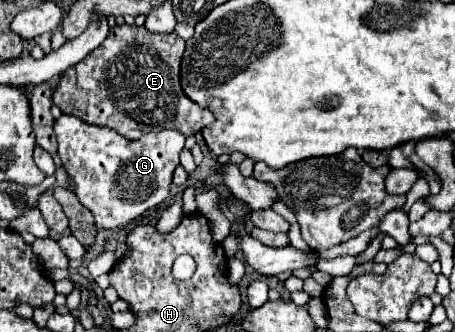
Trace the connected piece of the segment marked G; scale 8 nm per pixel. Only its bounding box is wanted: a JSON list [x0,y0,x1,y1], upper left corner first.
[54,114,186,230]

